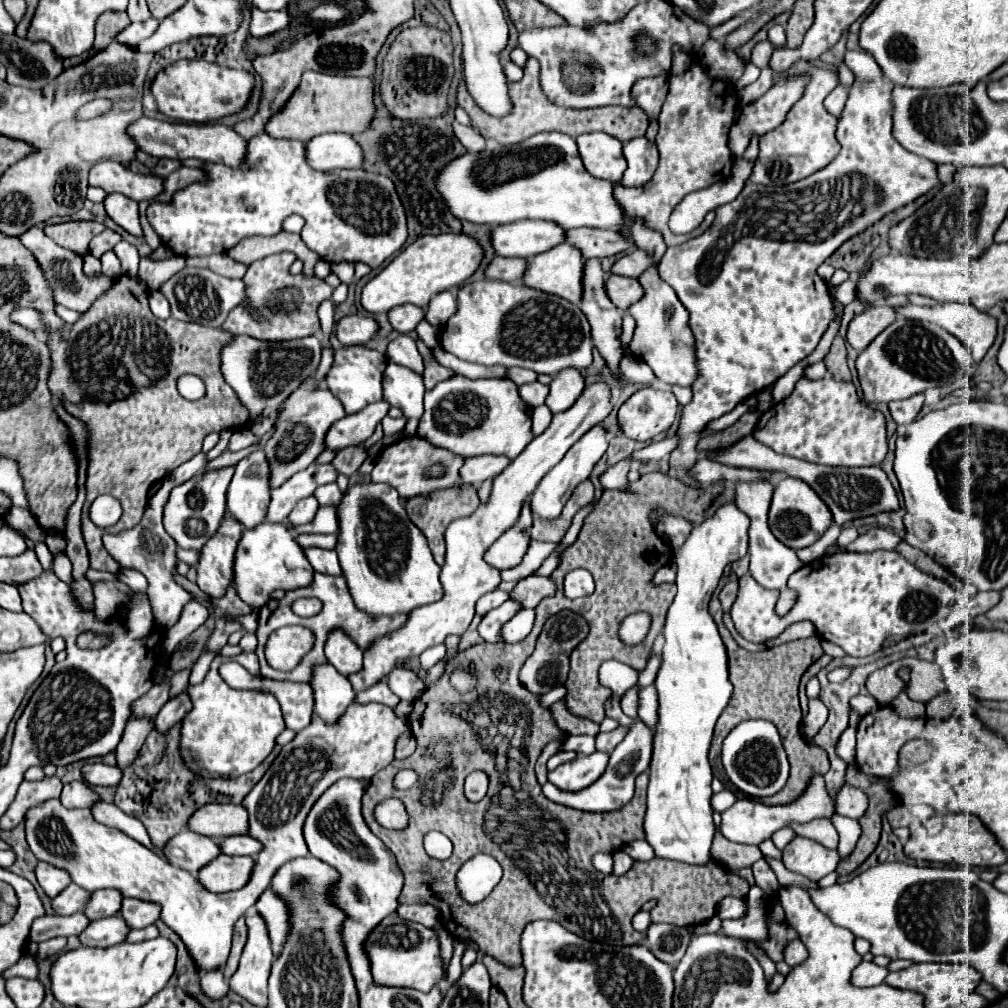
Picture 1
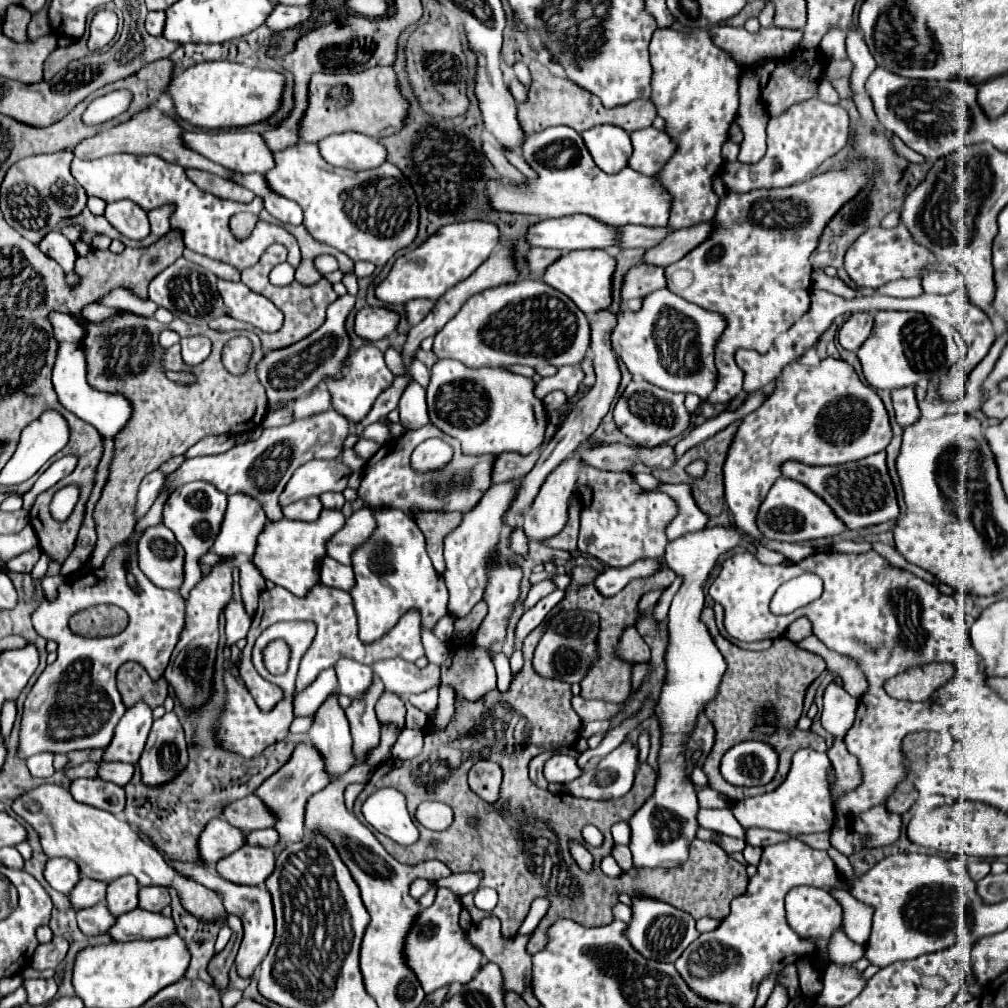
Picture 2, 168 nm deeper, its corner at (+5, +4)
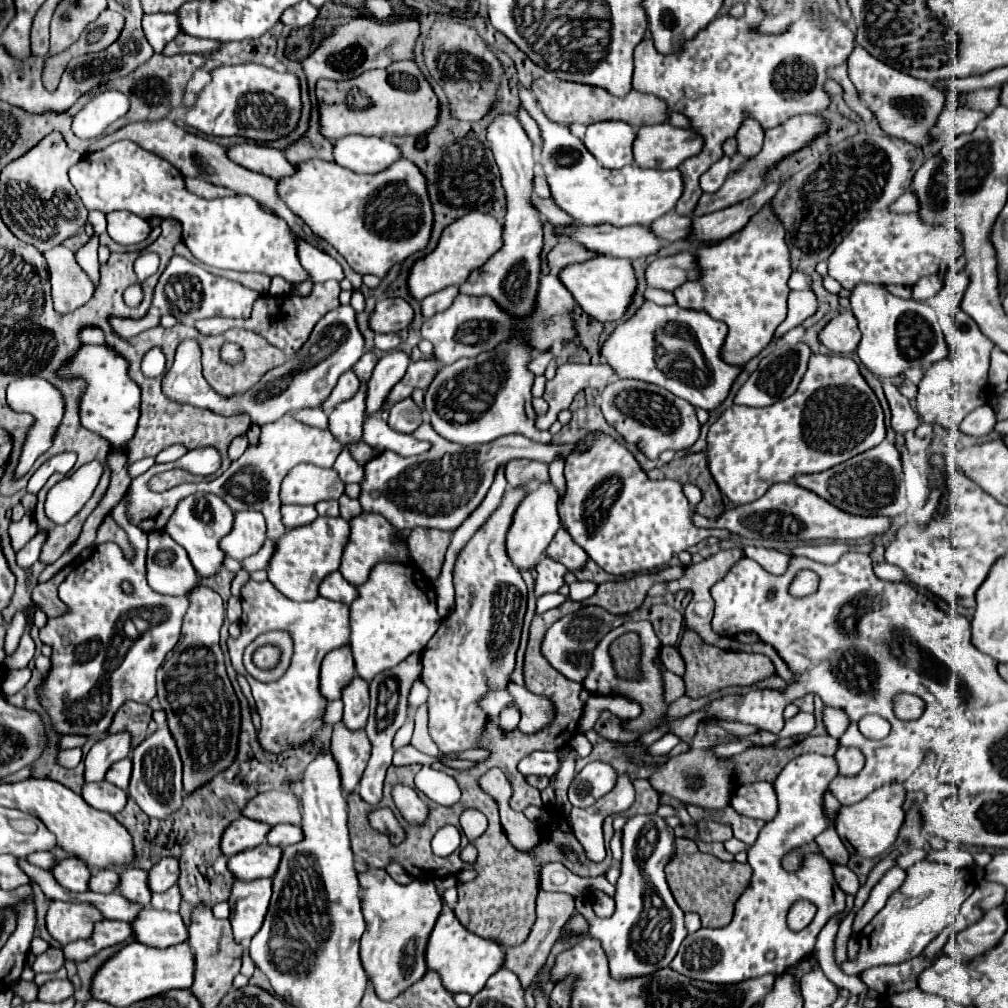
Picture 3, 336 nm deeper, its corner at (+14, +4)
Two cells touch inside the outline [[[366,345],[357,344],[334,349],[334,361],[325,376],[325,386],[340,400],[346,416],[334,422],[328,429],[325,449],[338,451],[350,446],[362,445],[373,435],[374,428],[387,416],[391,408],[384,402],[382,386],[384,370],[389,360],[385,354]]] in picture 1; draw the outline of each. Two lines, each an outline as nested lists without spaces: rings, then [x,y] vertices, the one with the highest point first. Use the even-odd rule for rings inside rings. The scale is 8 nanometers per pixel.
[[[357,344],[334,349],[334,361],[325,376],[325,386],[333,396],[340,400],[346,415],[356,414],[368,407],[369,404],[383,400],[382,378],[389,360],[385,354],[366,345]]]
[[[383,400],[373,402],[356,414],[343,416],[334,422],[325,437],[325,449],[342,450],[350,446],[362,445],[373,435],[376,425],[379,424],[391,406]]]

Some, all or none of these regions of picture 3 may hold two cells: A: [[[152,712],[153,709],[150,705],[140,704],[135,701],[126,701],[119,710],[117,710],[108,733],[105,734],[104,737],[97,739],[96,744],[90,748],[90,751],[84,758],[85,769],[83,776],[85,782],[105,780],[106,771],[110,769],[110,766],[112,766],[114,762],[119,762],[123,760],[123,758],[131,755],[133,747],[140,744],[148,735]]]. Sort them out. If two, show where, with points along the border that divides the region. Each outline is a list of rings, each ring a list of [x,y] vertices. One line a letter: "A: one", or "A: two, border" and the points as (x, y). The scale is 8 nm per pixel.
A: two, border (108, 733), (124, 730), (130, 736), (132, 747)

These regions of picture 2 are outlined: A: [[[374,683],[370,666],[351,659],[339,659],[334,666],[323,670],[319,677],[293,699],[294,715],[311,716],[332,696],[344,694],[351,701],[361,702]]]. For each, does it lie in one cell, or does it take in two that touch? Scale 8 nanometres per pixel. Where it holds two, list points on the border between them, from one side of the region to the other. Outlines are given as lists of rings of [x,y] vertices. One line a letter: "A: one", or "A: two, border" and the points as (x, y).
A: two, border (334, 666), (338, 691), (340, 693)

